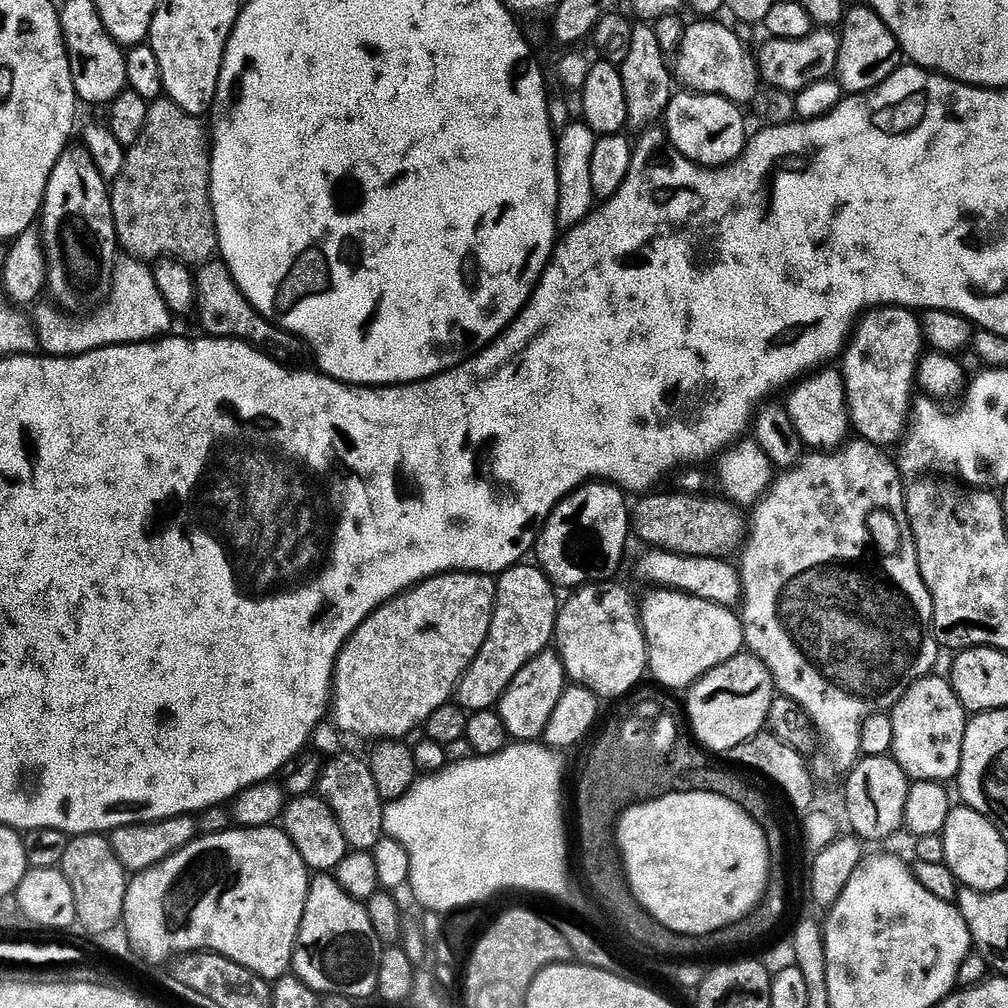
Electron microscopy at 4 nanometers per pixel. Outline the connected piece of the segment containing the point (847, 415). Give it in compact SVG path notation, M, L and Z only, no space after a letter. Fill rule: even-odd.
M824 368L803 379L786 403L786 411L794 422L799 436L813 451L837 451L843 447L851 433L851 413L848 410L847 392L841 371Z

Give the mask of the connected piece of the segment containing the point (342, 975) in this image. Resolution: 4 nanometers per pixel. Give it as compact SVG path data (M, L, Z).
M316 874L311 877L306 898L306 910L302 918L300 933L296 939L296 949L292 955L291 971L317 994L328 996L353 996L364 1000L367 996L375 997L379 986L379 970L382 945L374 926L370 922L367 907L361 901L342 890L335 875Z

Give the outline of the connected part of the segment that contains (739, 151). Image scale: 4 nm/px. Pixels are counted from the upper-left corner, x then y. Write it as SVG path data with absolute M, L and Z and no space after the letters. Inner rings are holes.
M680 90L664 111L662 128L668 131L668 140L672 143L669 145L687 160L706 168L723 168L743 154L750 139L750 131L740 112L743 112L741 105L722 95Z

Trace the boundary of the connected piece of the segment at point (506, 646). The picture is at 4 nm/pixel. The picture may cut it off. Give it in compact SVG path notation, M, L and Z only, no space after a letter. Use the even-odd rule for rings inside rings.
M532 562L515 564L513 568L499 573L490 634L486 634L482 650L478 650L454 693L455 703L465 712L471 714L495 709L510 682L514 682L518 670L522 670L522 666L526 666L553 643L558 615L555 591L557 589L552 581Z

